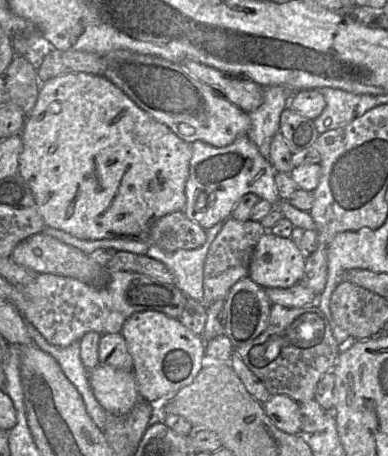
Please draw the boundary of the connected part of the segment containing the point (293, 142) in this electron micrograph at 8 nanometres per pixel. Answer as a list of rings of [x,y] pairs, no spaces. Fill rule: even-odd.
[[[286,107],[279,119],[279,132],[292,154],[311,147],[319,135],[313,120]]]

